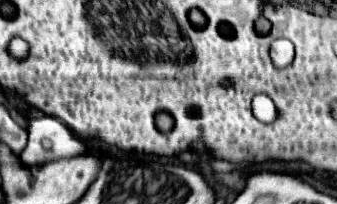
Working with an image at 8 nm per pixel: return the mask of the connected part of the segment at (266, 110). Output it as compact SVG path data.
M256 95L254 101L252 101L252 111L254 111L254 117L260 121L260 123L274 123L278 119L278 113L276 113L276 105L272 103L270 97L266 95Z

